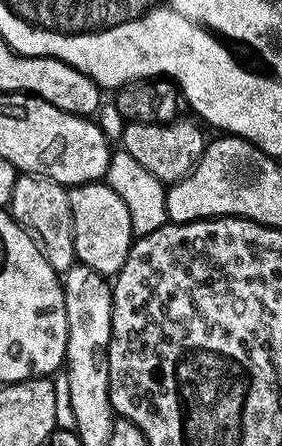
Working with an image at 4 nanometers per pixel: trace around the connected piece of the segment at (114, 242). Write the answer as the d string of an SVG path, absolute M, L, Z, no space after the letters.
M105 181L84 182L69 190L71 220L73 221L73 243L77 253L77 262L90 266L95 272L104 276L115 276L123 268L127 260L127 252L135 241L135 231L131 228L131 214L127 212L127 204L119 200L119 196Z

